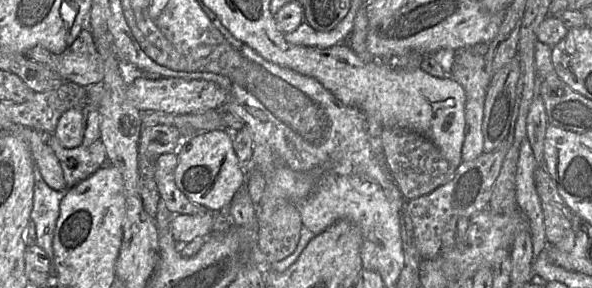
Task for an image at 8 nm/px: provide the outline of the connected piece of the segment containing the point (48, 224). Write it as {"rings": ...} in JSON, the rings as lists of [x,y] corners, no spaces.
{"rings":[[[37,167],[34,169],[33,206],[30,220],[35,225],[36,246],[53,257],[53,236],[60,215],[60,203],[65,192],[56,191],[43,180]]]}

